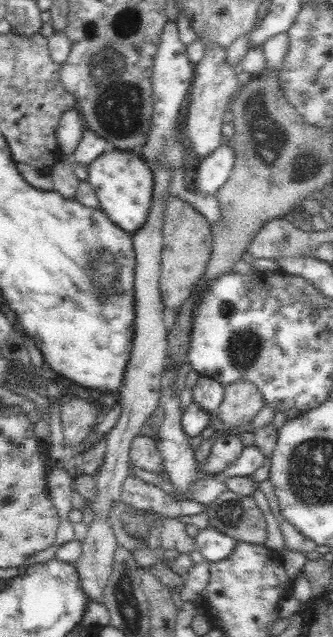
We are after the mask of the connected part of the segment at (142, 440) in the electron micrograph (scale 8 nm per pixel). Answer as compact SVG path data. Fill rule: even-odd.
M138 435L133 440L129 450L129 463L132 467L143 468L146 471L162 471L164 477L169 480L167 470L164 467L164 459L158 452L158 444L155 436Z

